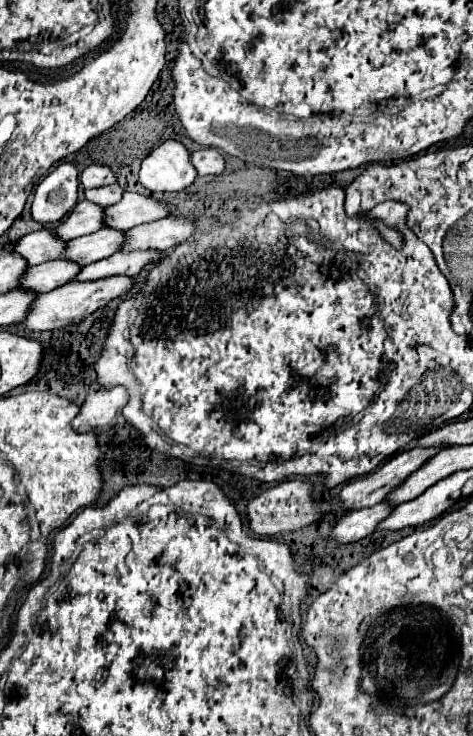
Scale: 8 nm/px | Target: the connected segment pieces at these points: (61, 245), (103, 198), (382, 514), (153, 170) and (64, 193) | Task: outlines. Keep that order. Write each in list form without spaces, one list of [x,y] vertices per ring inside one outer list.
[[[40,229],[22,237],[14,251],[22,255],[28,265],[40,265],[44,261],[62,257],[62,253],[66,253],[66,241],[54,237],[54,229]]]
[[[118,183],[110,185],[110,187],[106,185],[106,187],[86,189],[86,191],[84,191],[84,197],[86,197],[88,201],[98,203],[98,205],[102,205],[102,207],[110,207],[110,205],[118,203],[118,201],[122,199],[122,195],[124,195],[124,189],[122,189]]]
[[[378,503],[374,507],[366,507],[366,509],[348,513],[334,527],[334,539],[340,543],[352,543],[362,537],[368,537],[374,533],[378,521],[384,521],[392,511],[394,509],[386,509],[386,505]]]
[[[168,139],[152,149],[140,167],[140,183],[150,191],[182,191],[196,177],[190,151],[176,139]]]
[[[70,161],[60,163],[38,183],[32,201],[32,217],[40,223],[60,221],[76,205],[78,185],[76,165]]]

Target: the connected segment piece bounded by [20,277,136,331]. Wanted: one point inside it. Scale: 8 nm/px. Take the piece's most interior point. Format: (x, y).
(68, 305)

